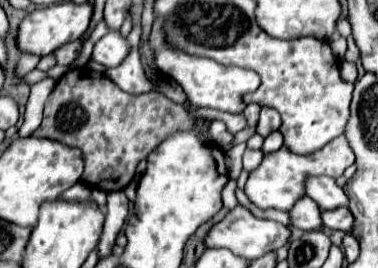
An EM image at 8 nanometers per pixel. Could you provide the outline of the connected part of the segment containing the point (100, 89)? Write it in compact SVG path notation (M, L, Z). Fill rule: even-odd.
M69 69L51 91L43 123L33 135L57 139L83 151L85 171L81 181L103 191L121 191L135 175L137 163L145 159L169 133L189 129L193 119L185 107L173 103L163 93L129 95L107 75L93 69Z

